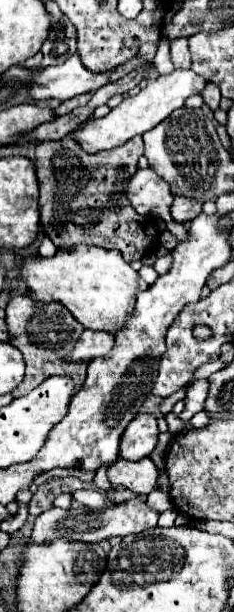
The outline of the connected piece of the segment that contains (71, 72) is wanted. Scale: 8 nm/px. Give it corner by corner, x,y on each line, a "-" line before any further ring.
73,54
63,64
47,66
41,70
41,76
37,76
37,84
33,84
33,98
57,98
63,102
83,92
95,92
109,82
113,72
115,70
89,72
83,66
79,54

